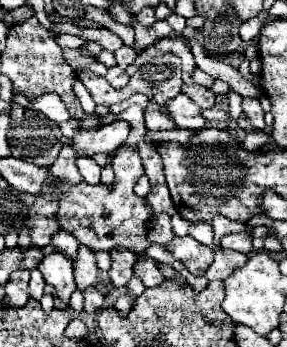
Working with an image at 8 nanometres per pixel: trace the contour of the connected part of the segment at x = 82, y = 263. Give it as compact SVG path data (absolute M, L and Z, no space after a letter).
M86 246L78 248L78 258L74 260L74 278L76 278L76 286L80 290L98 286L98 282L100 282L100 270L96 266L94 252L90 252L90 248L86 248Z

